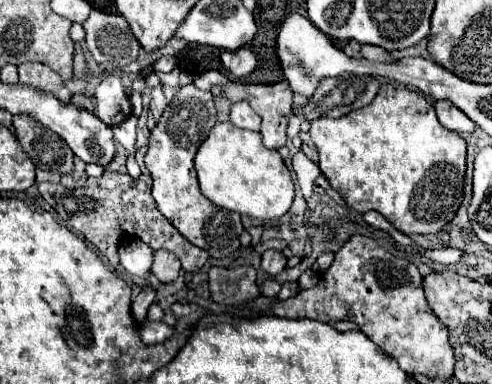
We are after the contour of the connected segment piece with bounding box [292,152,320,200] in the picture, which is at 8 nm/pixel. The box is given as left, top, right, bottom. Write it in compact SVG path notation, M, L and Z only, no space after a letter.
M298 152L294 158L294 172L296 172L296 178L298 178L298 184L302 188L302 194L306 200L312 198L312 184L314 180L320 176L320 168L316 162L312 162L308 156L304 156L302 152Z

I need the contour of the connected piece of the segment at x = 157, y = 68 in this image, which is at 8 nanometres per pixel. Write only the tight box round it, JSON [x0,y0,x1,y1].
[152,56,176,72]

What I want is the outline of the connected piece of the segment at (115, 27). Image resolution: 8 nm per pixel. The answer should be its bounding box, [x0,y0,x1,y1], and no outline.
[82,10,140,68]

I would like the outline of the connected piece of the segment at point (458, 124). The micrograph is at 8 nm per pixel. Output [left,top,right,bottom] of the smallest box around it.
[434,100,476,134]

